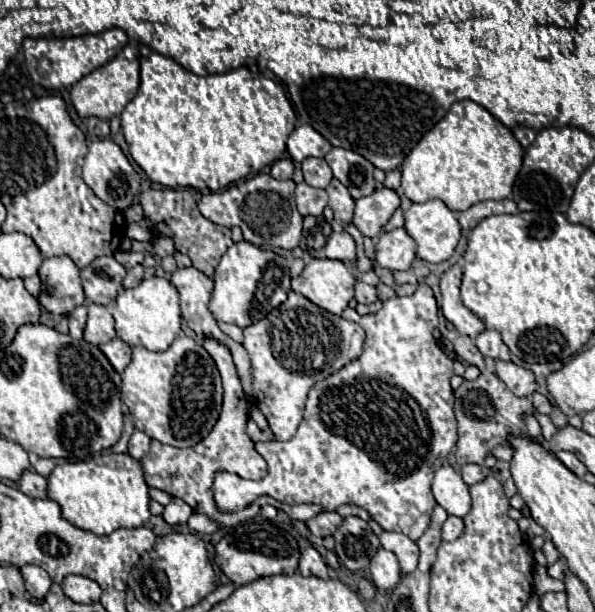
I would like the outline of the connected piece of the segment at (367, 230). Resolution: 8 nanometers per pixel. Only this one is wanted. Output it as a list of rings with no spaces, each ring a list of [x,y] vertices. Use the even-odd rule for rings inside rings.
[[[377,187],[371,195],[359,197],[355,201],[353,225],[365,237],[377,237],[397,207],[399,207],[397,191],[389,187]]]

